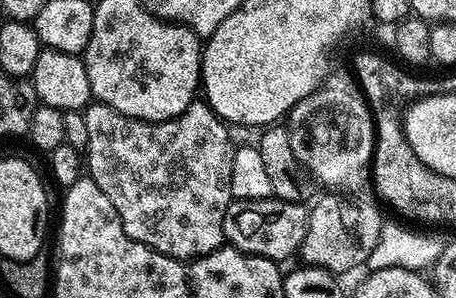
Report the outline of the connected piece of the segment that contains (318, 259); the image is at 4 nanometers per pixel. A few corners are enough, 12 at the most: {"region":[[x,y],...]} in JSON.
{"region":[[326,192],[301,261],[335,276],[366,266],[384,215]]}

